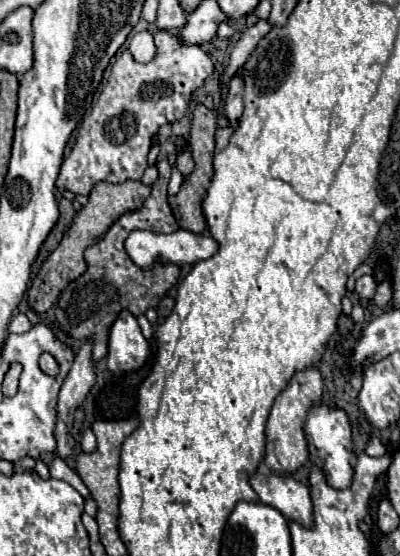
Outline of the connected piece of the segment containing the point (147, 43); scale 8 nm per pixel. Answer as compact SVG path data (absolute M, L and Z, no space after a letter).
M138 32L130 40L130 52L138 62L150 62L156 56L156 46L150 32Z

